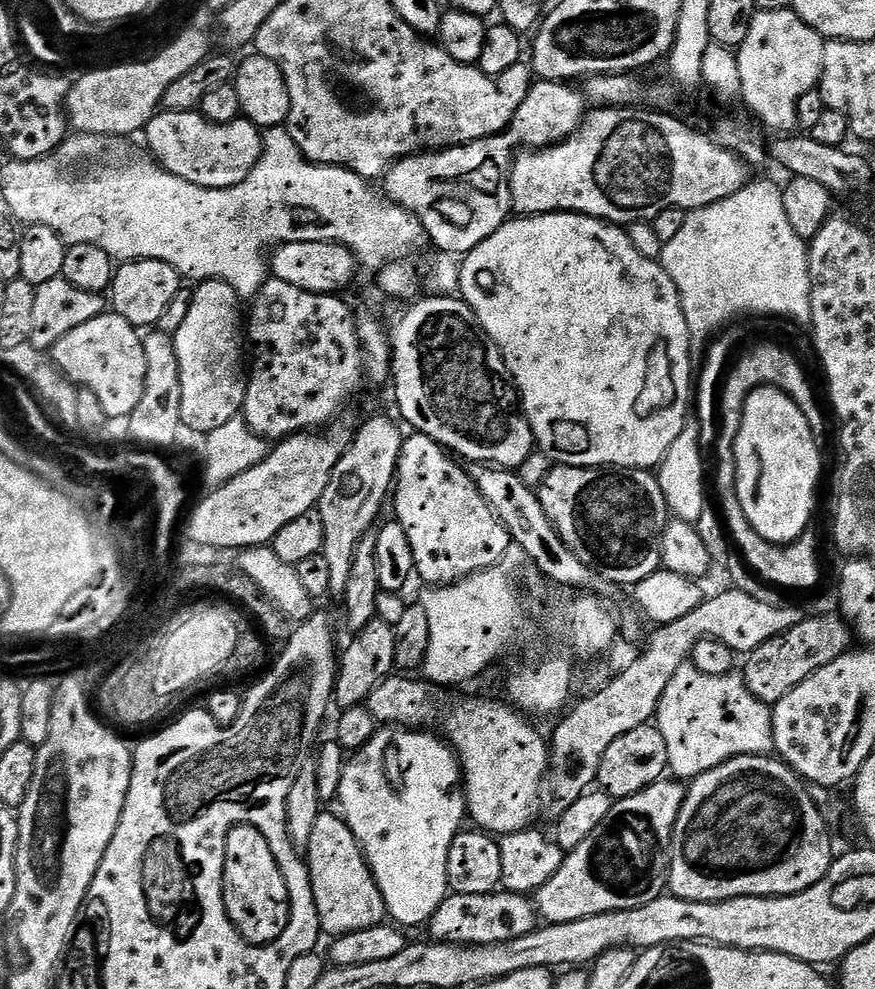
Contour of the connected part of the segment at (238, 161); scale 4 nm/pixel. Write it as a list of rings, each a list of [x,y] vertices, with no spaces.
[[[198,110],[191,112],[157,111],[144,127],[143,139],[148,139],[147,151],[161,168],[203,188],[229,188],[242,182],[254,170],[264,149],[261,129],[246,119],[225,124],[210,122]]]

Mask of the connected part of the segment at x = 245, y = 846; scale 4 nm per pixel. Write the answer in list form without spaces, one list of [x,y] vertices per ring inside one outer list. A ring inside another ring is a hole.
[[[237,824],[236,827],[231,828],[226,833],[224,838],[224,905],[230,922],[236,927],[240,937],[248,944],[266,945],[274,943],[278,938],[282,938],[282,930],[286,930],[286,926],[290,922],[290,890],[286,890],[286,878],[282,878],[282,870],[274,858],[274,850],[270,850],[270,842],[266,842],[266,838],[260,831],[249,824]]]

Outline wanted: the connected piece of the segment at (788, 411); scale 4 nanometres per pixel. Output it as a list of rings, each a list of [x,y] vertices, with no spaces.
[[[767,386],[755,388],[746,398],[742,422],[740,423],[740,429],[736,435],[736,445],[734,446],[734,458],[736,459],[736,493],[738,494],[738,502],[742,502],[742,510],[750,522],[750,526],[754,526],[754,530],[758,530],[758,534],[762,534],[762,538],[766,538],[770,543],[793,544],[801,534],[809,531],[811,524],[808,523],[811,522],[812,511],[816,508],[816,487],[820,484],[820,447],[821,445],[816,441],[814,434],[810,430],[810,422],[806,422],[806,414],[802,414],[800,407],[782,390]]]

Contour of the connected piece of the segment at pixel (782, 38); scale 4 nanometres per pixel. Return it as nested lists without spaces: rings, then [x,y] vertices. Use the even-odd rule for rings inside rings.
[[[792,8],[757,11],[746,42],[736,52],[740,75],[739,99],[772,134],[788,134],[797,127],[798,98],[819,85],[825,37],[820,36]]]

